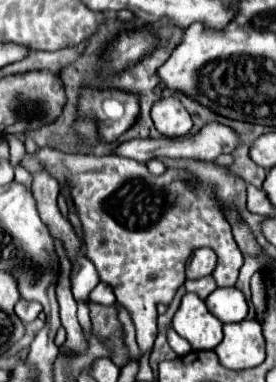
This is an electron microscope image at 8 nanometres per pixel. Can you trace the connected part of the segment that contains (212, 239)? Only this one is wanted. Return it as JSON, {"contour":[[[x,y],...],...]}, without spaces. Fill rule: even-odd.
{"contour":[[[48,146],[38,148],[34,154],[26,152],[26,156],[20,160],[20,166],[24,166],[28,172],[32,172],[34,168],[50,168],[50,172],[58,176],[58,182],[70,180],[72,200],[86,232],[86,256],[94,262],[100,280],[112,286],[116,300],[132,314],[142,356],[154,346],[156,304],[170,304],[174,292],[184,284],[184,262],[188,258],[188,250],[210,246],[218,256],[218,266],[212,273],[216,284],[220,288],[236,284],[238,270],[242,266],[240,248],[232,236],[230,224],[226,222],[214,200],[214,192],[210,186],[200,184],[196,180],[176,178],[178,170],[166,170],[162,176],[152,176],[144,164],[138,164],[130,158],[64,154]]]}

